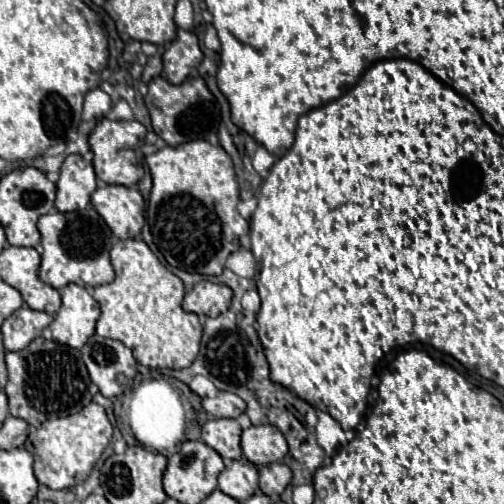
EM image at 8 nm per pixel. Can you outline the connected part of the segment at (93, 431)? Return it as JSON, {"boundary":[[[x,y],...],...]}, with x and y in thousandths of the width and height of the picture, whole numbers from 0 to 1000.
{"boundary":[[[188,798],[153,821],[89,833],[77,849],[62,853],[54,869],[54,885],[69,905],[69,948],[101,972],[129,972],[169,956],[185,921],[220,877],[220,861],[220,837],[212,833],[208,813]]]}

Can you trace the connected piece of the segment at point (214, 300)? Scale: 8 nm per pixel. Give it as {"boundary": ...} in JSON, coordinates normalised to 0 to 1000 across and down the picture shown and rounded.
{"boundary":[[[415,556],[391,560],[363,595],[363,615],[391,627],[427,631],[458,603],[458,571],[446,563],[423,563]]]}

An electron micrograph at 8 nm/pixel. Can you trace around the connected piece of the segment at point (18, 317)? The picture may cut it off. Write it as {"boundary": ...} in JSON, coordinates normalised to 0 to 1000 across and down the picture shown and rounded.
{"boundary":[[[54,607],[38,611],[2,647],[10,690],[26,694],[26,698],[46,694],[65,671],[81,667],[85,651],[97,647],[97,639],[105,639],[101,623],[73,619],[73,615],[62,615]]]}

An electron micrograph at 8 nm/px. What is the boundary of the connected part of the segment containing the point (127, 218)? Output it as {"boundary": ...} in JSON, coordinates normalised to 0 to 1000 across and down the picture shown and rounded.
{"boundary":[[[204,369],[185,381],[181,405],[232,472],[280,472],[288,437],[276,377],[252,369]]]}

